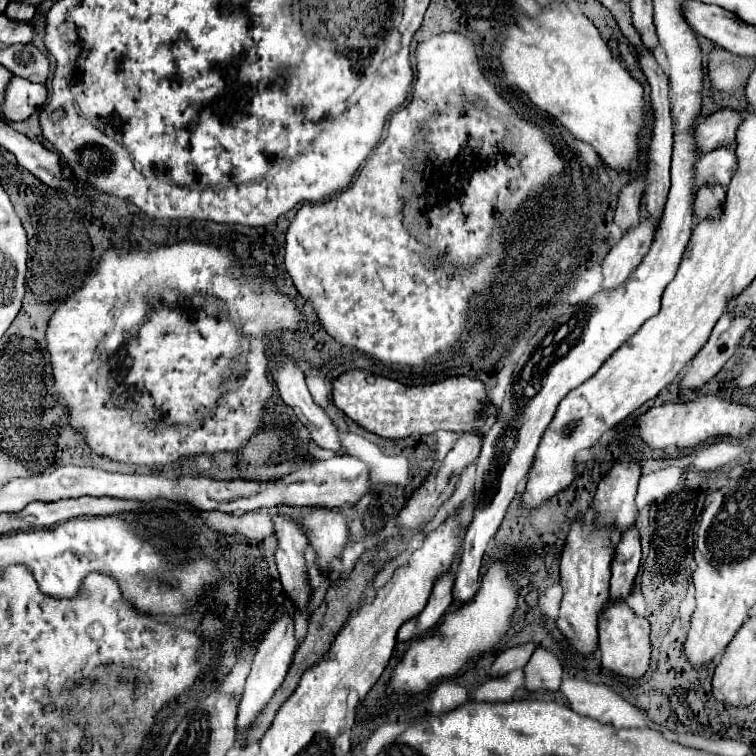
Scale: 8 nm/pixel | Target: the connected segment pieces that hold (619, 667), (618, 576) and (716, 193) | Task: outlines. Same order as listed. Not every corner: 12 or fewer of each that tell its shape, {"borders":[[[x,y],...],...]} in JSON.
{"borders":[[[625,601],[599,623],[605,669],[641,679],[651,663],[649,621]],[[629,529],[611,561],[611,599],[627,599],[639,573],[641,545]],[[701,187],[695,195],[699,219],[721,215],[723,187]]]}

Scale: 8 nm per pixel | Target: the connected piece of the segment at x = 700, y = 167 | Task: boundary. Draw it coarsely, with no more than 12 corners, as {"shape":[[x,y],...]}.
{"shape":[[719,147],[697,161],[695,191],[707,183],[729,185],[735,151]]}

